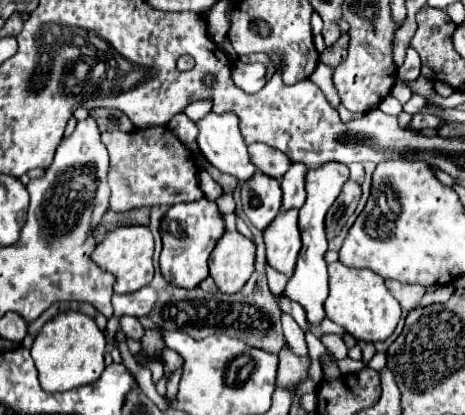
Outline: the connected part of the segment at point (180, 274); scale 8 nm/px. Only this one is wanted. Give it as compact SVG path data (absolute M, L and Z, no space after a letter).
M199 199L195 203L173 205L161 221L163 251L161 251L159 265L165 281L183 289L195 289L209 275L207 259L223 231L225 231L225 223L217 209L217 203Z

